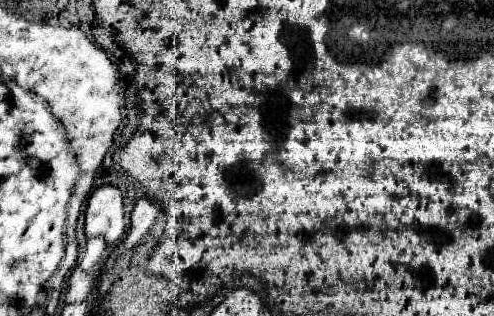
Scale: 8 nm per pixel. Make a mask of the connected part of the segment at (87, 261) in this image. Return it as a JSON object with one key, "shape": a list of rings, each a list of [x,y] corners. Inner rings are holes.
{"shape":[[[90,239],[86,243],[86,251],[84,251],[84,257],[78,265],[100,265],[102,257],[104,257],[104,251],[106,251],[106,243],[104,239]]]}

